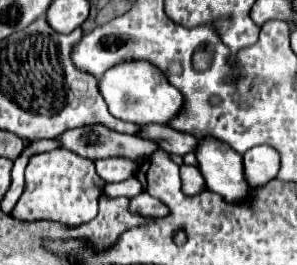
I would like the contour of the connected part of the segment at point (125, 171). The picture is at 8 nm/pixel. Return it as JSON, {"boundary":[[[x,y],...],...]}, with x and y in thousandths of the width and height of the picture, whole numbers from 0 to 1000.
{"boundary":[[[354,596],[327,604],[320,626],[354,687],[407,687],[448,664],[448,611],[428,596]]]}

